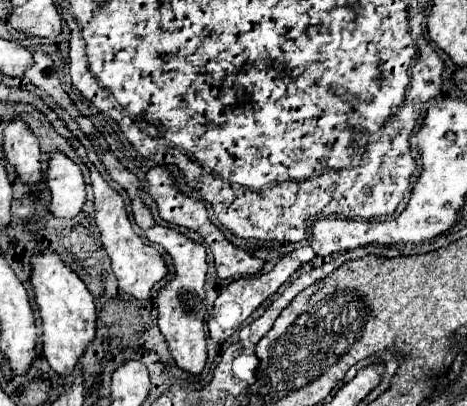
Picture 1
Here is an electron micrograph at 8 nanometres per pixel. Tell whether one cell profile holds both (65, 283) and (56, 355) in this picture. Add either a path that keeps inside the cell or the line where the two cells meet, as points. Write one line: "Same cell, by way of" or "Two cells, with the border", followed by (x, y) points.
Same cell, by way of (62, 318)

